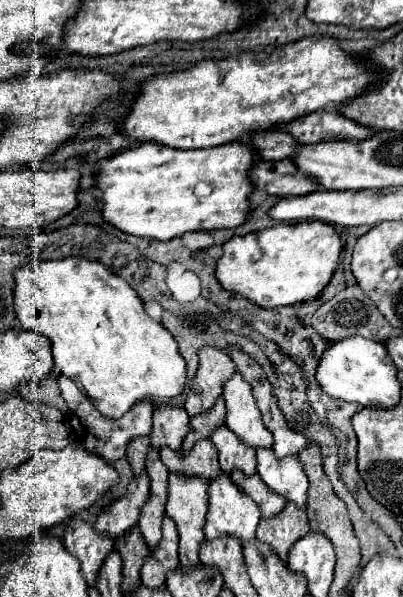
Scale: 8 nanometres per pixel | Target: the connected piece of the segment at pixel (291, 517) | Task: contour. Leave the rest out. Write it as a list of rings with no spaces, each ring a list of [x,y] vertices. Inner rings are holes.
[[[286,504],[284,512],[276,516],[276,520],[262,520],[258,524],[258,540],[266,542],[270,550],[286,564],[288,550],[298,542],[304,534],[308,534],[308,518],[306,508],[304,512],[296,512],[290,504]]]

